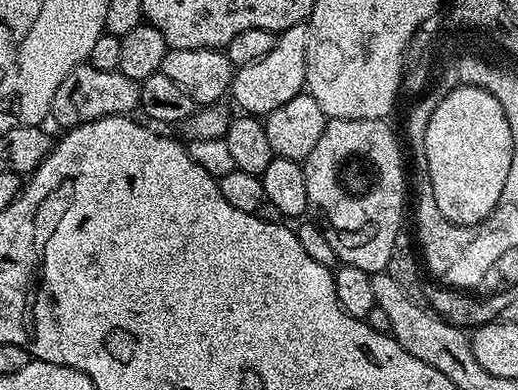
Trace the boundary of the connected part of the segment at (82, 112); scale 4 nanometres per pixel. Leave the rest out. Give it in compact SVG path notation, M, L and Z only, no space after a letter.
M90 63L78 64L60 82L52 98L49 119L59 124L59 129L75 128L84 122L96 122L109 116L124 116L133 113L140 102L139 81L125 76L123 72L96 70Z

